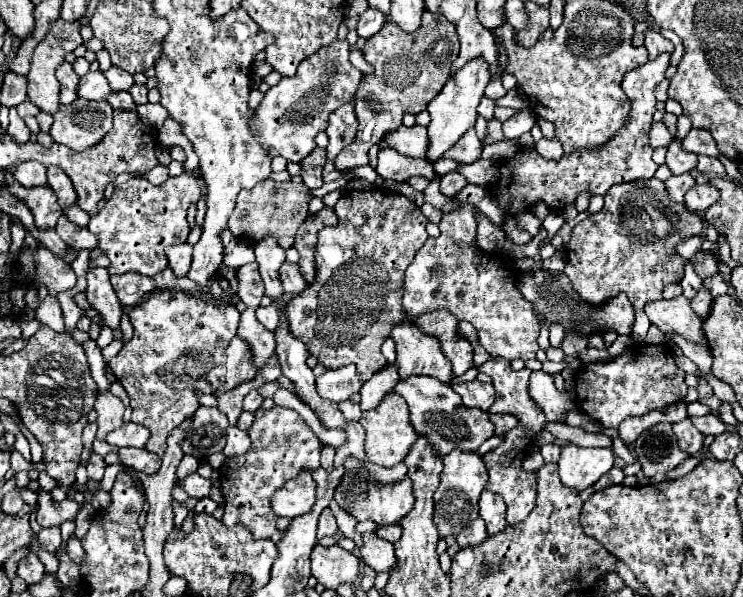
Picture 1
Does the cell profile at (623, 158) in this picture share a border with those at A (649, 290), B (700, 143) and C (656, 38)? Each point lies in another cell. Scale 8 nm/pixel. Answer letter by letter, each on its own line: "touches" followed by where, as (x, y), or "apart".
A: touches (627, 181)
B: apart
C: touches (660, 53)

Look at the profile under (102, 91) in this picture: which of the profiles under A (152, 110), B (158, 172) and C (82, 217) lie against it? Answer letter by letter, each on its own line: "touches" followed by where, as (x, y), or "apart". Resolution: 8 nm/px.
A: apart
B: apart
C: apart

